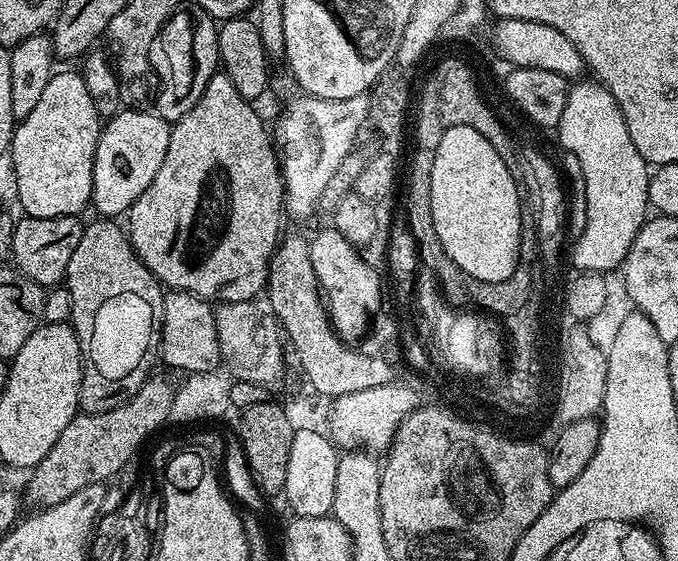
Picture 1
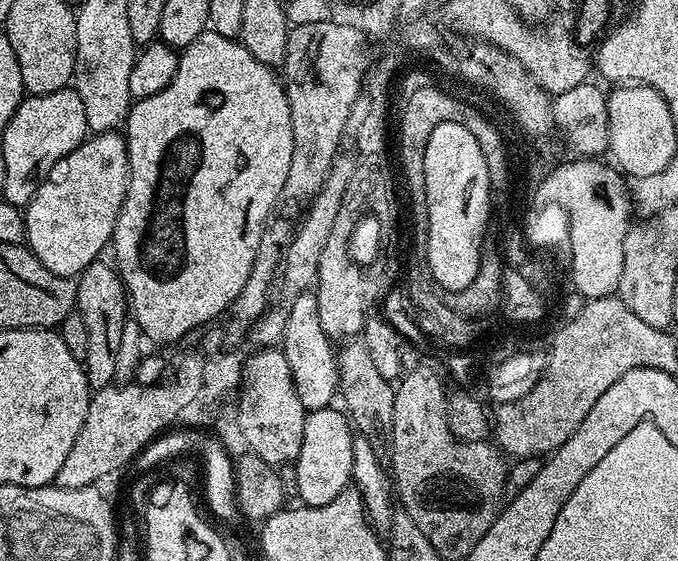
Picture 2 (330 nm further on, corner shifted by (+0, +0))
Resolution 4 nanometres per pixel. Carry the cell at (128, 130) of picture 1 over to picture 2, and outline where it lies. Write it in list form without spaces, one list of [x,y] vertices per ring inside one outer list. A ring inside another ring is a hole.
[[[116,130],[89,135],[36,185],[32,201],[23,209],[26,246],[46,270],[79,277],[86,266],[101,259],[100,251],[109,247],[127,189],[127,139]]]

